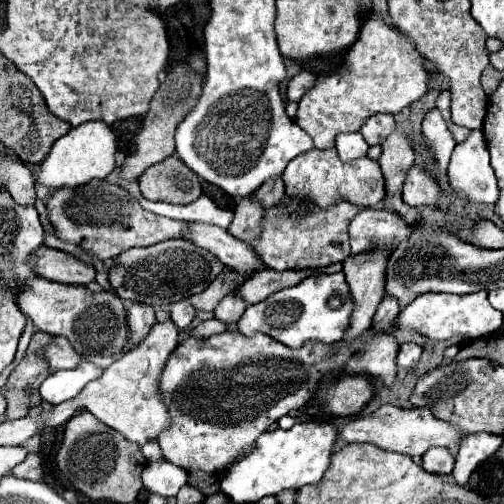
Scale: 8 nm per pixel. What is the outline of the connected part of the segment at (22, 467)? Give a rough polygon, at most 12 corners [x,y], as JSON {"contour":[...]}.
{"contour":[[28,453],[12,469],[14,477],[40,481],[42,465],[36,453]]}

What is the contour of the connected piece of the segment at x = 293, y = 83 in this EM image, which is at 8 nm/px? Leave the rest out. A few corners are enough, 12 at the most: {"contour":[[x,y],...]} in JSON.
{"contour":[[308,71],[288,81],[288,101],[298,101],[314,85],[314,75]]}

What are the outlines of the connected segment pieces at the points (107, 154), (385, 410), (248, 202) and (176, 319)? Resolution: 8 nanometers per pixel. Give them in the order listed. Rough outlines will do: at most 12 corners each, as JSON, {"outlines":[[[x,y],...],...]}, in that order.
{"outlines":[[[88,121],[60,137],[36,179],[50,191],[114,171],[116,135]],[[382,405],[340,429],[348,443],[424,455],[462,437],[428,407]],[[254,197],[236,207],[228,233],[250,247],[262,235],[262,207]],[[190,299],[169,305],[175,325],[182,329],[192,323],[196,309]]]}

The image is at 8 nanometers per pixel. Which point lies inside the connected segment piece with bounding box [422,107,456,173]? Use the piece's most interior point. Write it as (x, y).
(439, 140)

